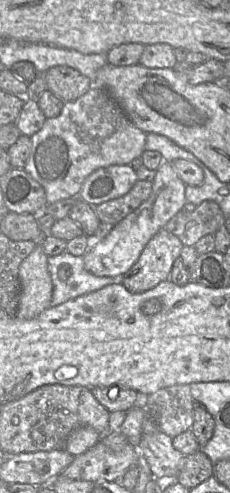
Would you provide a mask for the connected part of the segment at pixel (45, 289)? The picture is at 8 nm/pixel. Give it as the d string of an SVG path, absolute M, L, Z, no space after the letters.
M38 244L19 266L21 293L16 317L29 320L51 306L53 285L48 270L48 256Z

